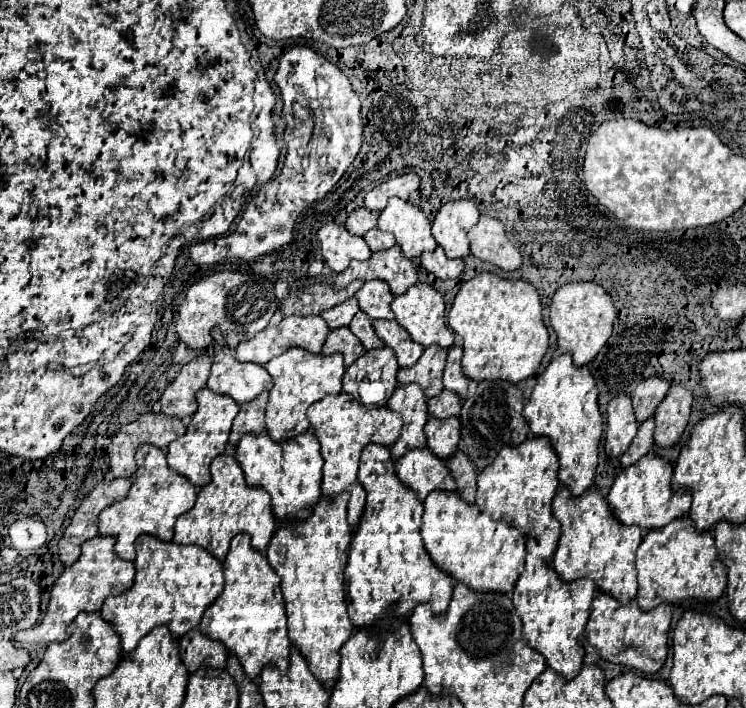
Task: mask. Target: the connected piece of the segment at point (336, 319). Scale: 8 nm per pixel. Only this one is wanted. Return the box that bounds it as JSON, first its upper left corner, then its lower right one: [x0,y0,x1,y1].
[321,297,359,329]

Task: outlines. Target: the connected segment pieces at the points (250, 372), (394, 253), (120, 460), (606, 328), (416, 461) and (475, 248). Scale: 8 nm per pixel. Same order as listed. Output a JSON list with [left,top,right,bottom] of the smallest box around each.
[[207,329,271,403],[333,245,417,295],[107,413,185,477],[549,283,615,367],[395,447,457,501],[469,215,521,271]]

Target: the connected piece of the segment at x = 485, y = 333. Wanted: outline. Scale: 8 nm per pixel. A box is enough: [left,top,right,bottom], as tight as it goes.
[447,273,549,383]

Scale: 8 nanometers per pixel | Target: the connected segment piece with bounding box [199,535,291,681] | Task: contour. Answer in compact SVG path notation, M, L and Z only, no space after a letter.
M237 535L231 541L231 549L223 563L225 573L225 589L217 597L217 601L205 611L199 631L225 645L225 649L235 655L249 679L259 679L261 671L267 665L277 667L281 673L289 669L289 651L291 643L287 637L287 615L285 601L279 589L281 579L267 563L263 553L257 553L249 537Z

